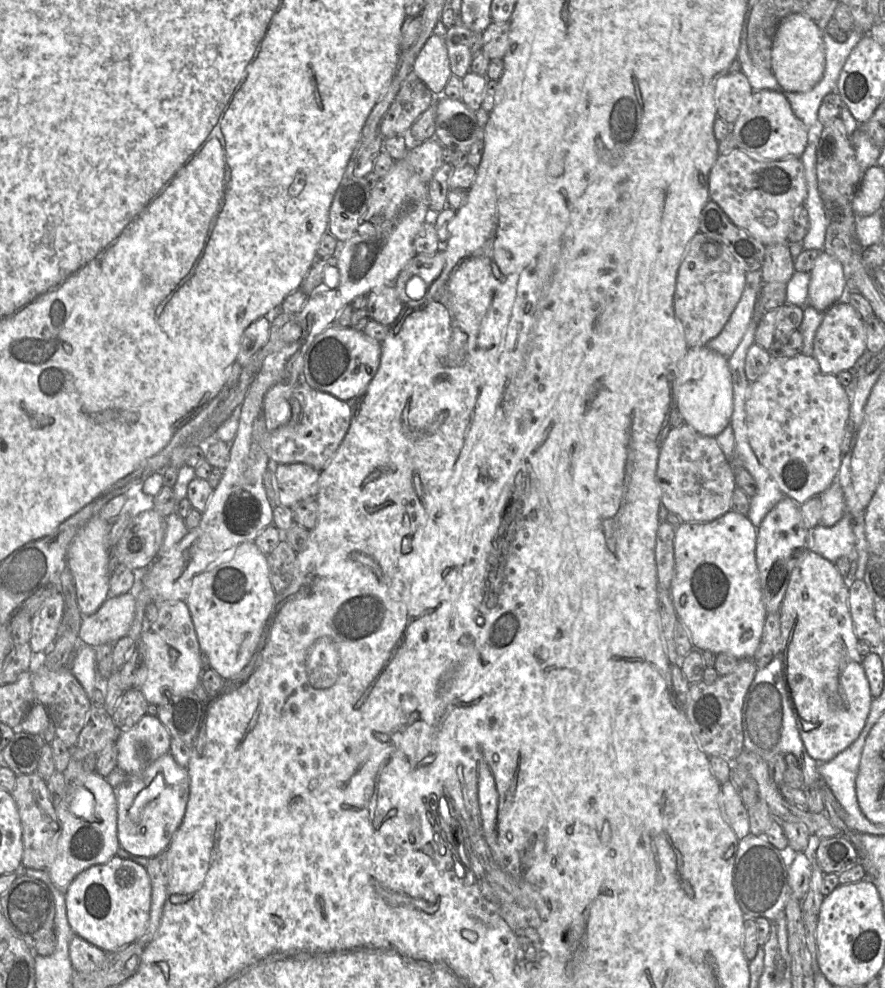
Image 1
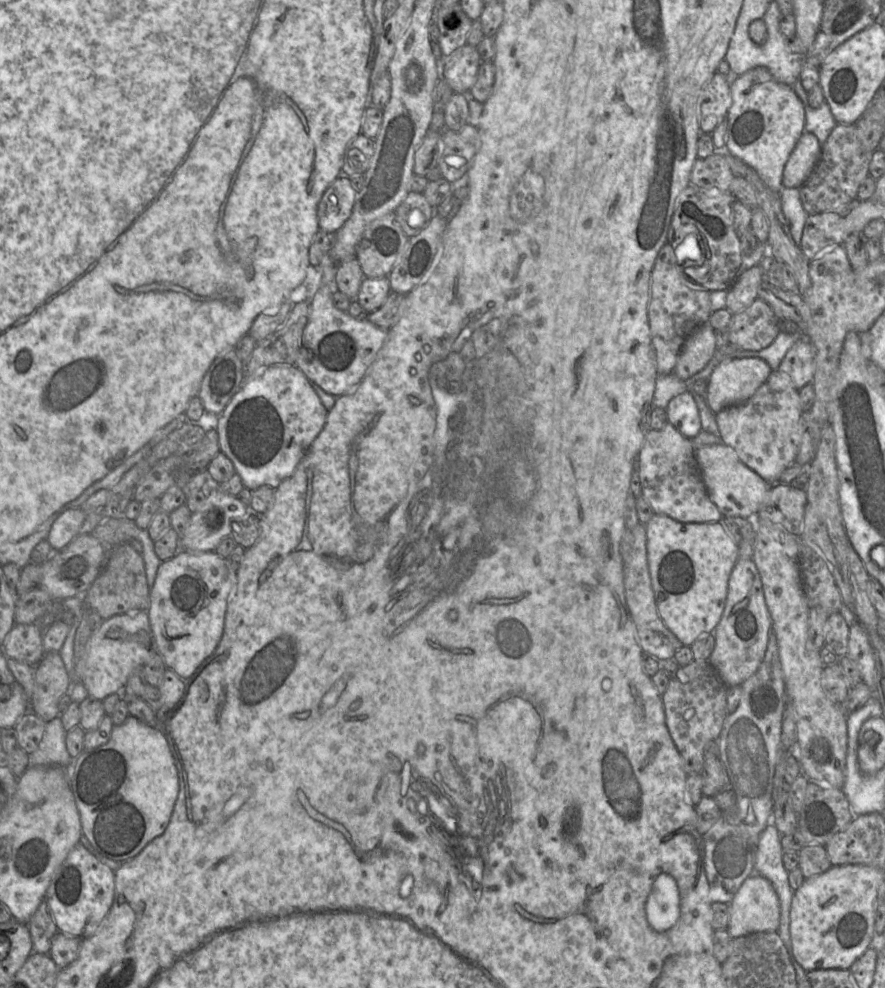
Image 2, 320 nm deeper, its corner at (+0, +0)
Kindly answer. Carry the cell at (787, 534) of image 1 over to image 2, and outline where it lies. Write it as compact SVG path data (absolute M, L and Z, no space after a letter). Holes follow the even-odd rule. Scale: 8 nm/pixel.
M739 559L729 577L724 611L713 631L715 647L707 660L727 687L742 684L756 672L764 658L771 630L772 621L758 569L752 559Z

